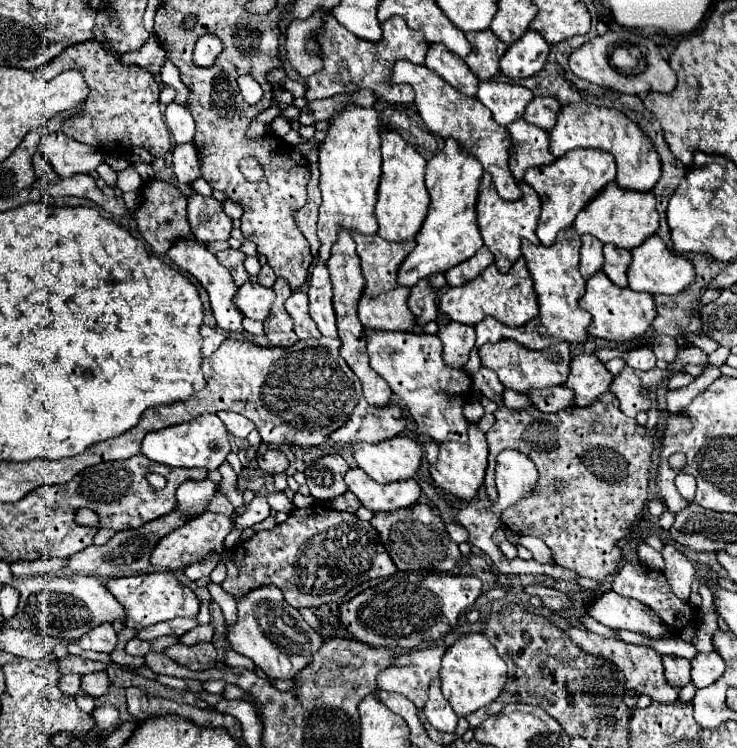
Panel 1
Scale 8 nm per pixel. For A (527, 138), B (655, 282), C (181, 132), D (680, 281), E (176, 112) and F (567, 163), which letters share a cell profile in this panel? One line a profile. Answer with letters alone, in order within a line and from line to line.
A
B D
C E
F

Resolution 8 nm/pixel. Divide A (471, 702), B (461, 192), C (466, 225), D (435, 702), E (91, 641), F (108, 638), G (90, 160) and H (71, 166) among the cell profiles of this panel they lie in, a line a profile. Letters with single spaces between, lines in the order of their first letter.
A
B C
D
E F
G H

